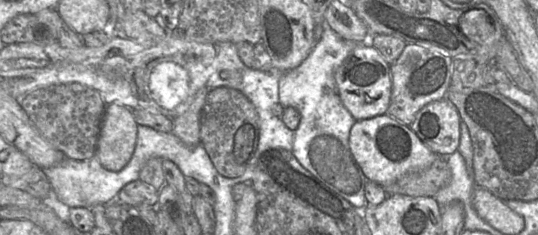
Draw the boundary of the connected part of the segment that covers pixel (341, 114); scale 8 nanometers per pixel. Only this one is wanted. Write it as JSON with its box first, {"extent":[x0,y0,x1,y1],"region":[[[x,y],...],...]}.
{"extent":[279,27,371,217],"region":[[[326,27],[308,57],[298,67],[279,77],[279,104],[285,108],[294,108],[300,114],[300,124],[294,132],[291,151],[298,162],[350,202],[363,217],[369,206],[365,198],[365,186],[371,181],[364,175],[350,151],[350,131],[357,121],[343,106],[335,83],[337,69],[353,50],[349,42]]]}

